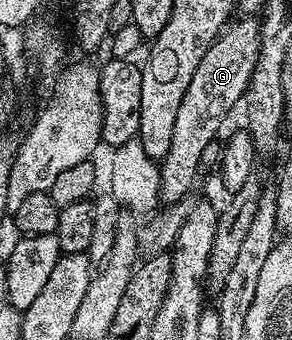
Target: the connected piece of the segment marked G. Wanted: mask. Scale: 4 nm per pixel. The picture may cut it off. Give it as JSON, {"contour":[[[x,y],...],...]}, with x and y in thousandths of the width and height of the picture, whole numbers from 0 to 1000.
{"contour":[[[832,47],[815,59],[795,62],[702,153],[688,188],[675,188],[675,212],[661,212],[661,235],[647,235],[647,259],[634,259],[620,318],[606,318],[592,412],[579,412],[579,447],[565,447],[538,488],[545,579],[562,597],[623,597],[623,582],[664,553],[709,426],[747,400],[750,379],[764,371],[764,344],[801,312],[822,309],[866,224],[866,200],[880,200],[890,56]]]}

